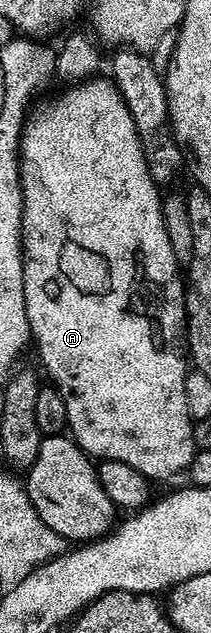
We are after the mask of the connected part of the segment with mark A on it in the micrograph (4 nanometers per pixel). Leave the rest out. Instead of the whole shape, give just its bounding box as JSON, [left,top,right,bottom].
[21,77,195,480]

